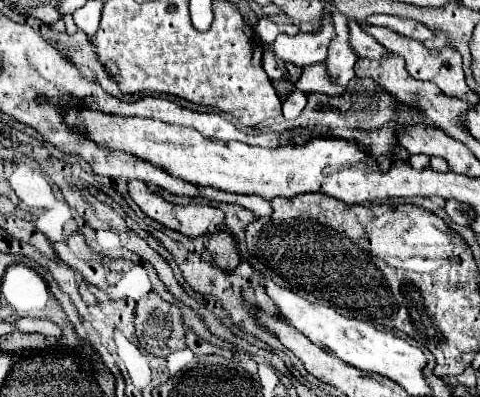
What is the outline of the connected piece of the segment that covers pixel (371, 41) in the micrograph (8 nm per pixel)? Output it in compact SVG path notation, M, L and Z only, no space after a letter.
M350 21L350 41L352 41L352 49L366 59L380 59L380 57L390 57L392 53L388 53L388 49L384 49L374 37L370 37L368 33L364 33L360 29L360 25L356 21Z

